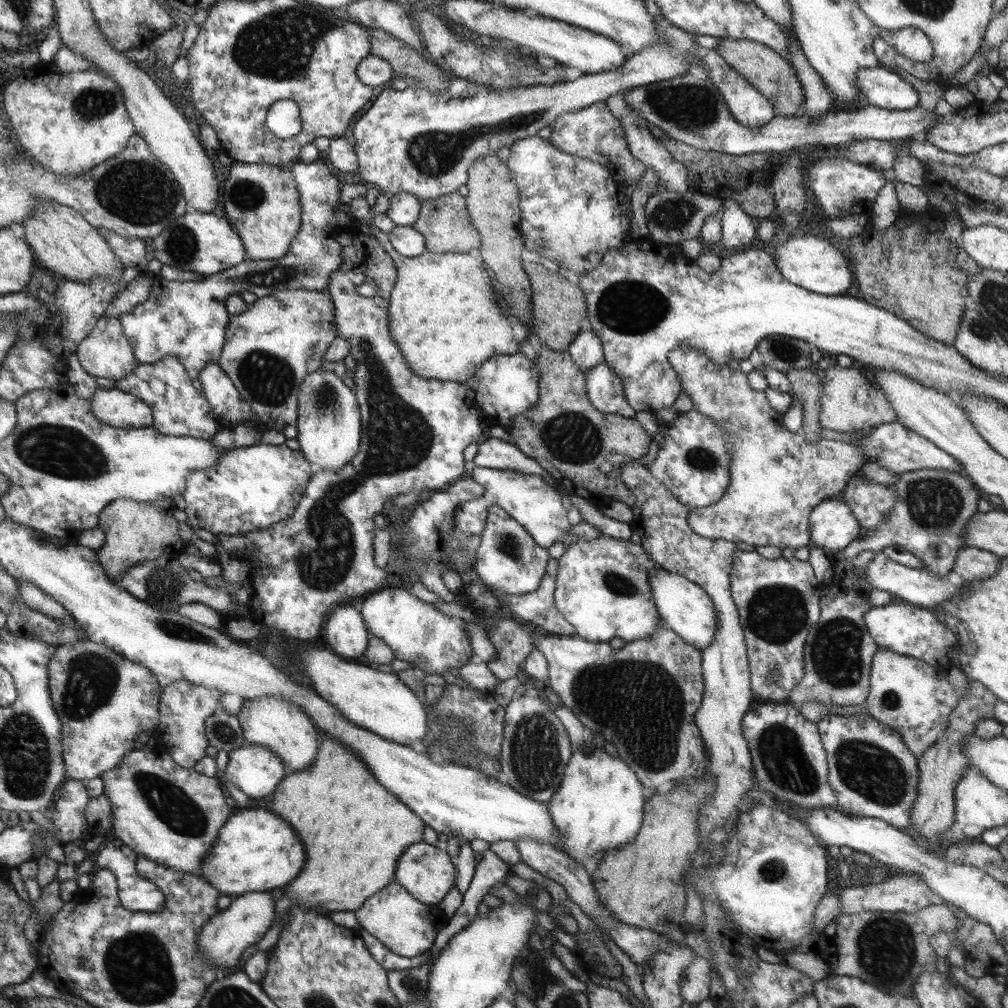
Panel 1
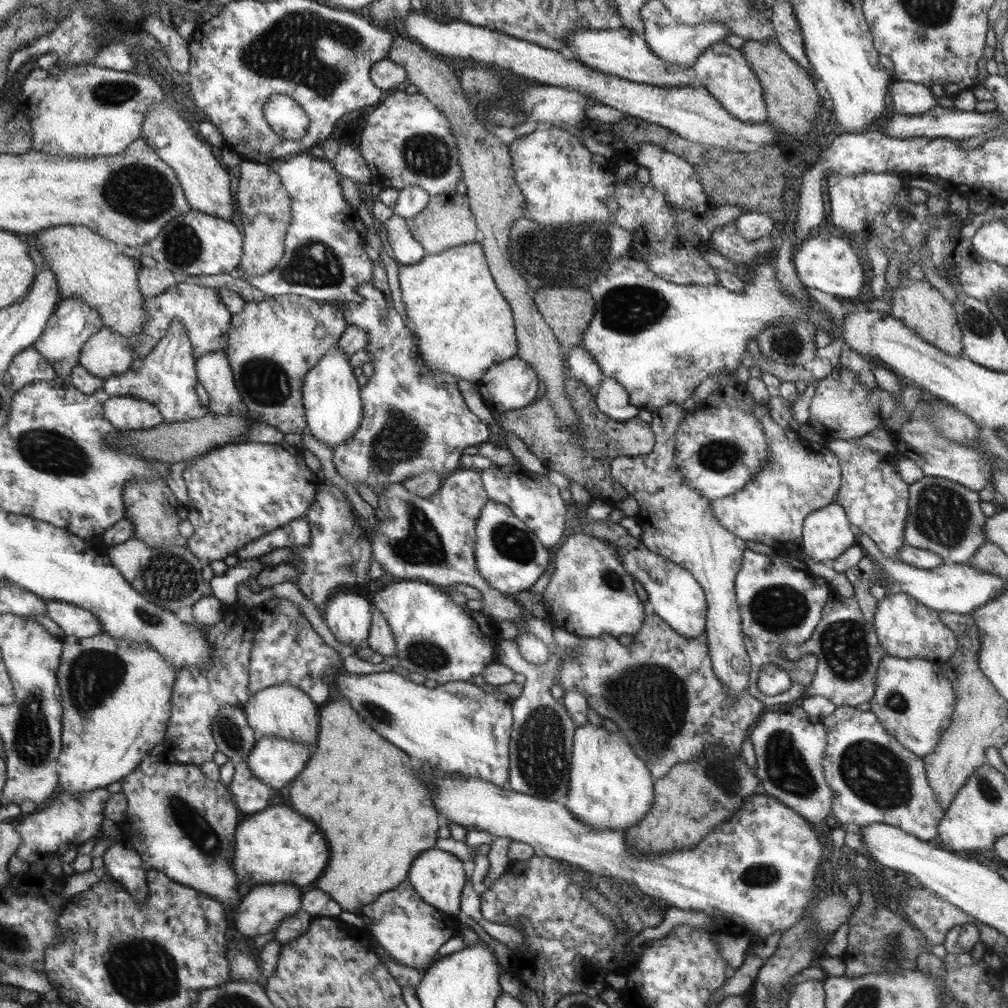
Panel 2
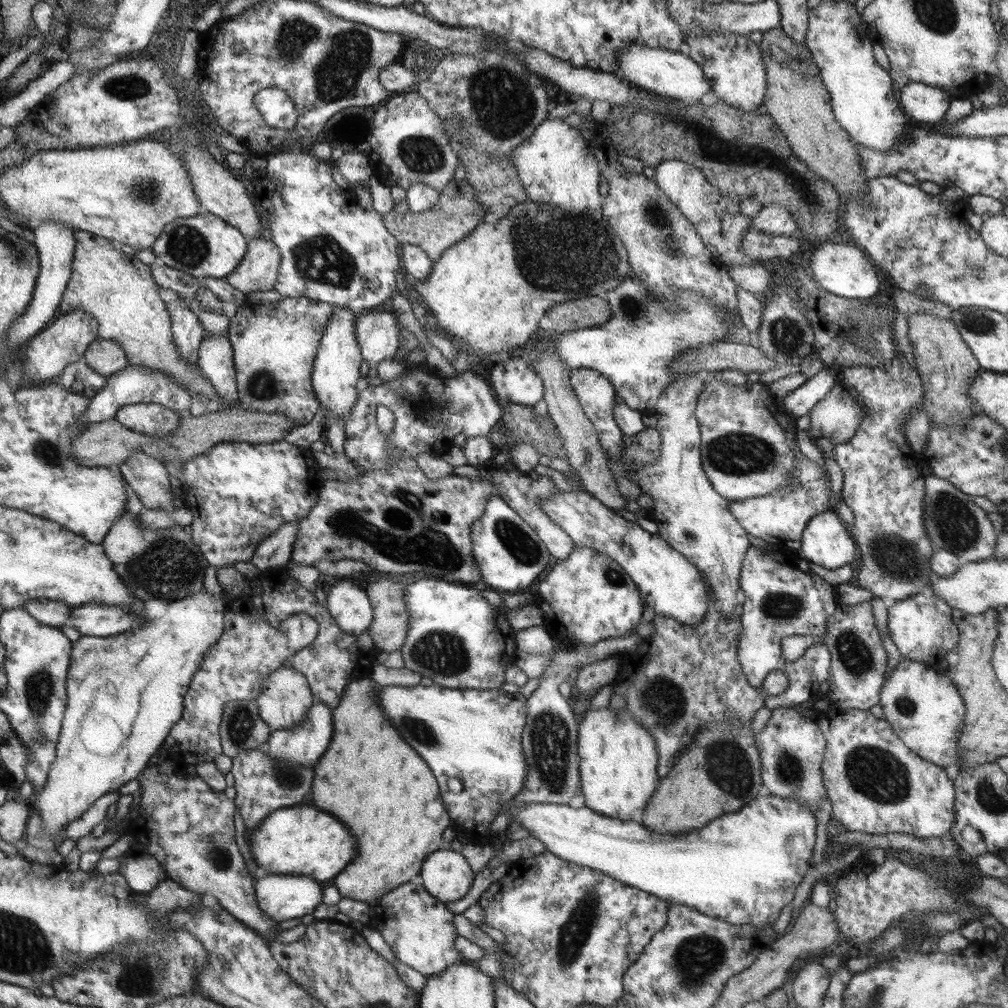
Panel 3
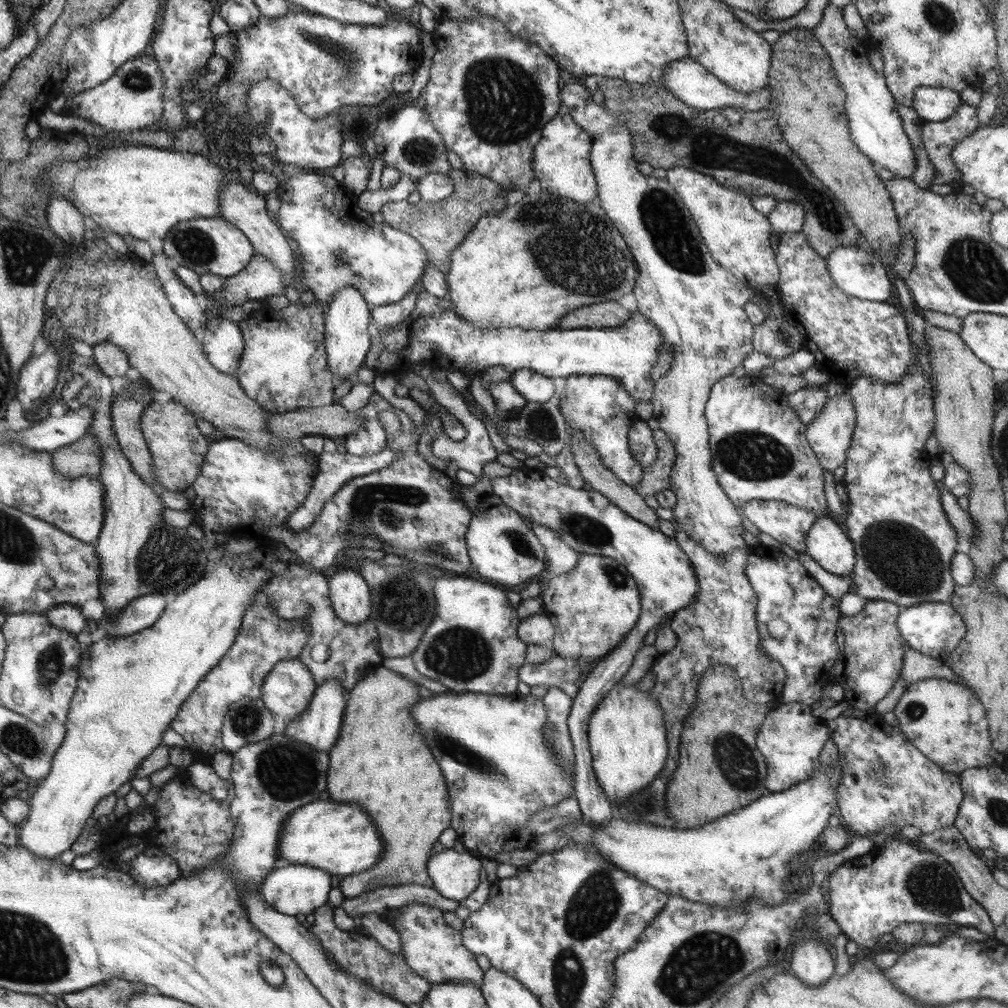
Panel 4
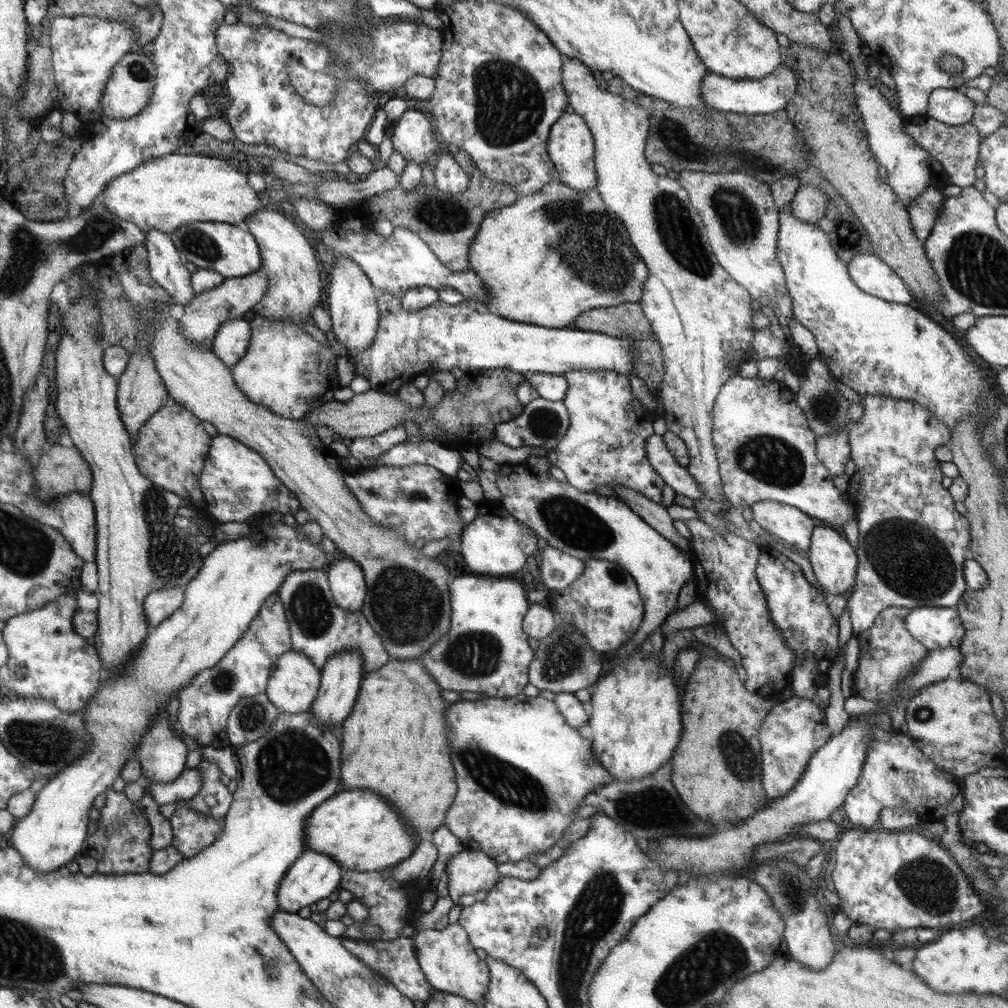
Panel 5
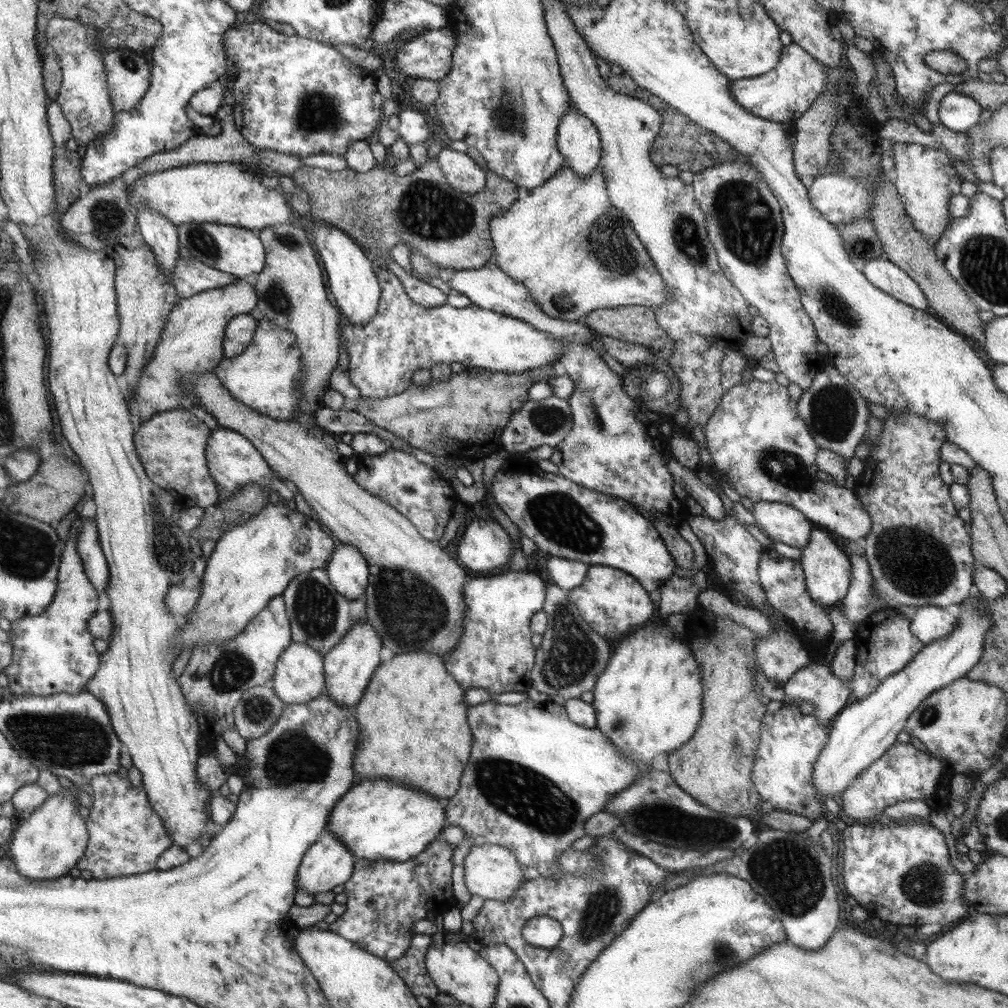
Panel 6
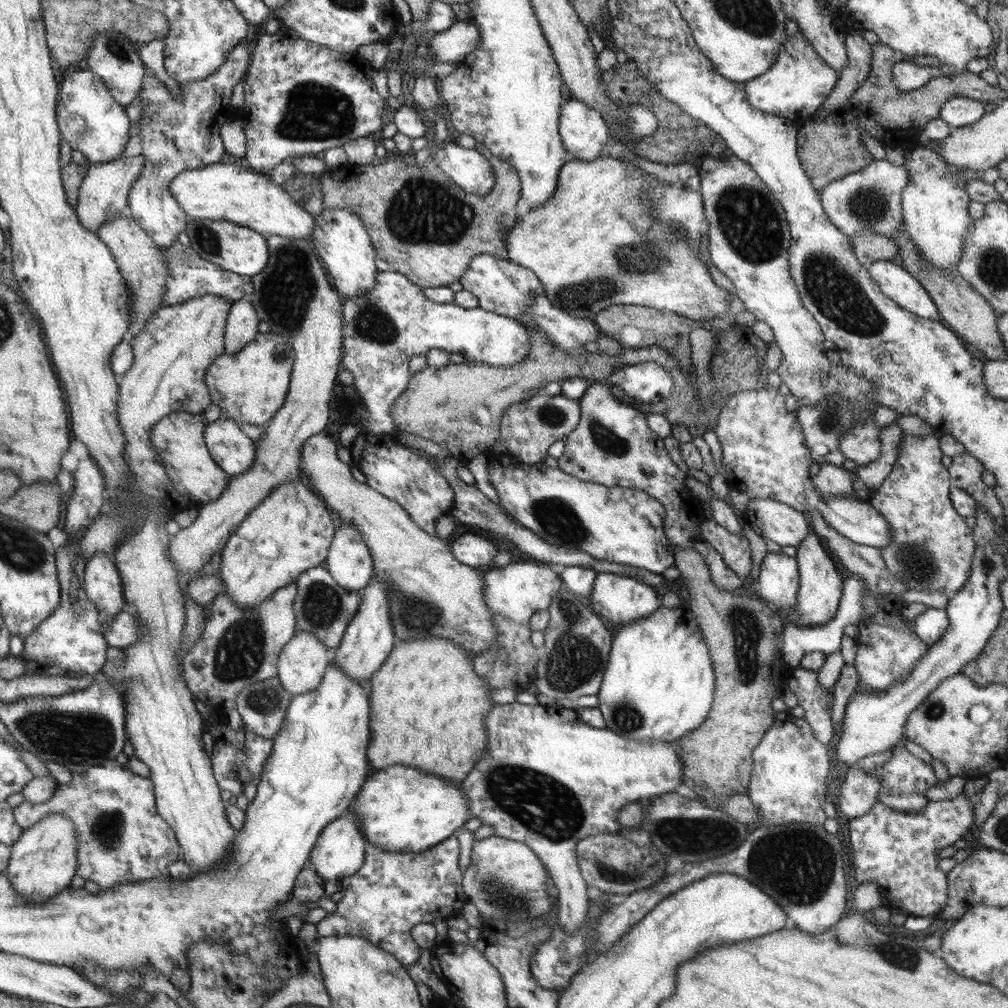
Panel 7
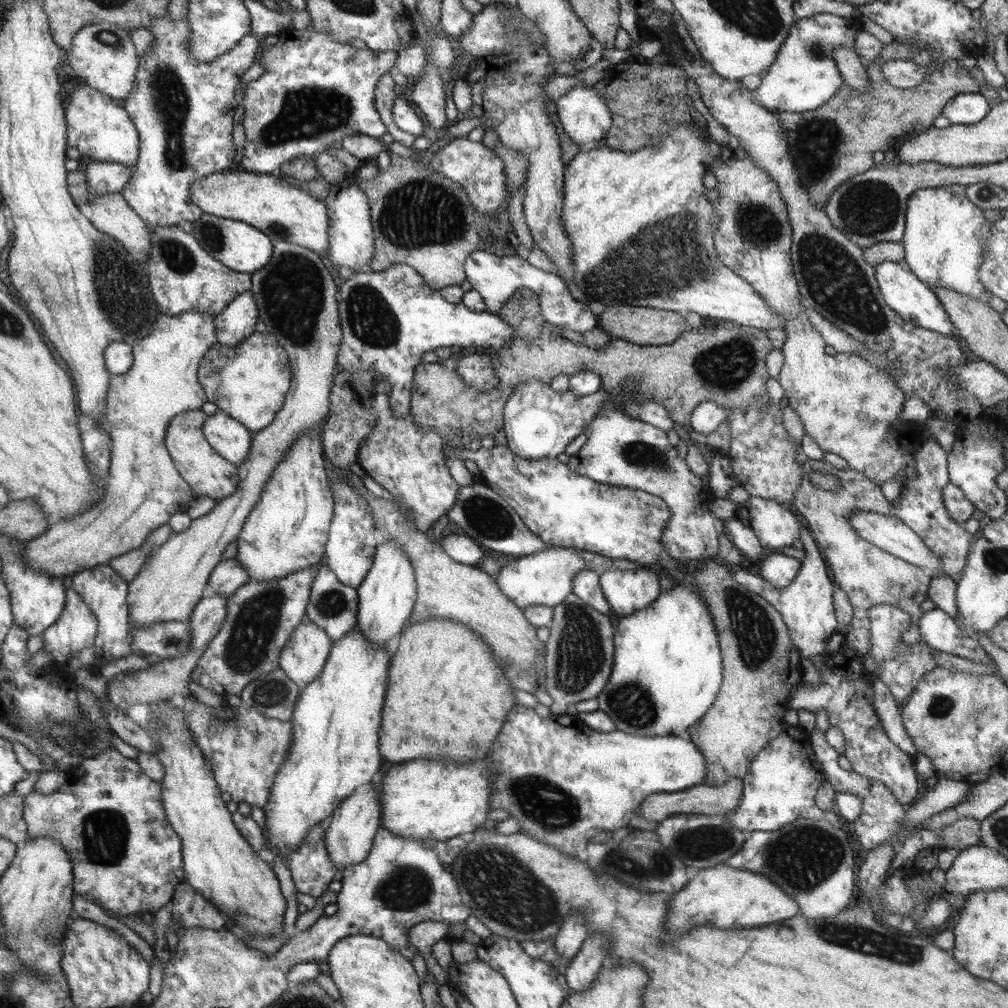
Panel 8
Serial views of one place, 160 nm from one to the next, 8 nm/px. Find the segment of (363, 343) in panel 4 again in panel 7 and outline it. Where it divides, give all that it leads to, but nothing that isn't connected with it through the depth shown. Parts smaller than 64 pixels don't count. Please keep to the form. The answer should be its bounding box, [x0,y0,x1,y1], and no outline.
[310,208,377,298]

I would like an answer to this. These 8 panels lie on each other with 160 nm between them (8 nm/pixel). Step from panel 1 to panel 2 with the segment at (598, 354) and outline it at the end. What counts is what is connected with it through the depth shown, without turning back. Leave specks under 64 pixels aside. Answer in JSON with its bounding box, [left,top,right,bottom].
[566,345,604,393]

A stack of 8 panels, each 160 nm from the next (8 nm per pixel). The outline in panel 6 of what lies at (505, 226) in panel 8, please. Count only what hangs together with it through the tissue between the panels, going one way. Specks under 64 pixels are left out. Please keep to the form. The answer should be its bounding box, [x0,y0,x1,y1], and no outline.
[291,159,518,270]

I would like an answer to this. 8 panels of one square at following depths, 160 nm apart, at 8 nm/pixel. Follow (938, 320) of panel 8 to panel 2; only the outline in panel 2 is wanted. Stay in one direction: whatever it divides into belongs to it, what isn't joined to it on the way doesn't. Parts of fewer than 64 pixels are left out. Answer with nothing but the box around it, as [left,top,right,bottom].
[793,238,864,298]

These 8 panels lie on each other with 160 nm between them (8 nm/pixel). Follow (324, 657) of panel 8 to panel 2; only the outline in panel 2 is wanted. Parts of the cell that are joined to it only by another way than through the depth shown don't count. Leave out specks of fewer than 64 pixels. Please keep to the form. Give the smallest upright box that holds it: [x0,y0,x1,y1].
[242,682,318,744]

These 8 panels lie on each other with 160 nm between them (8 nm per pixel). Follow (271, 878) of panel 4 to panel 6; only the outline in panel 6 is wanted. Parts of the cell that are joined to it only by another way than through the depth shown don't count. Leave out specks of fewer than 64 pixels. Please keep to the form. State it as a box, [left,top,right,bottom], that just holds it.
[298,830,357,896]

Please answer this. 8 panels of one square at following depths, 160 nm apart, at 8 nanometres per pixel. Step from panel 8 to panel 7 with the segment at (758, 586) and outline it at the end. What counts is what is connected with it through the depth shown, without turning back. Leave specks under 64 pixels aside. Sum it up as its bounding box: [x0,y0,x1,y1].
[691,532,842,627]

